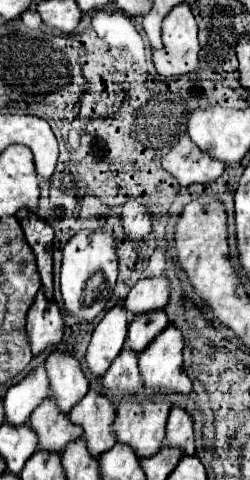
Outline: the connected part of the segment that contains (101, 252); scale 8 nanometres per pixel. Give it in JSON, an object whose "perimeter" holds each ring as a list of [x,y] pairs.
{"perimeter":[[[81,230],[63,248],[61,294],[65,310],[81,320],[93,320],[111,298],[117,280],[117,240],[105,230]]]}

